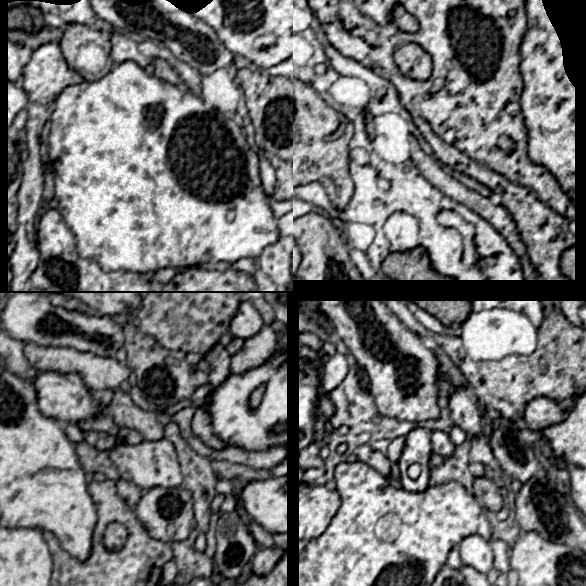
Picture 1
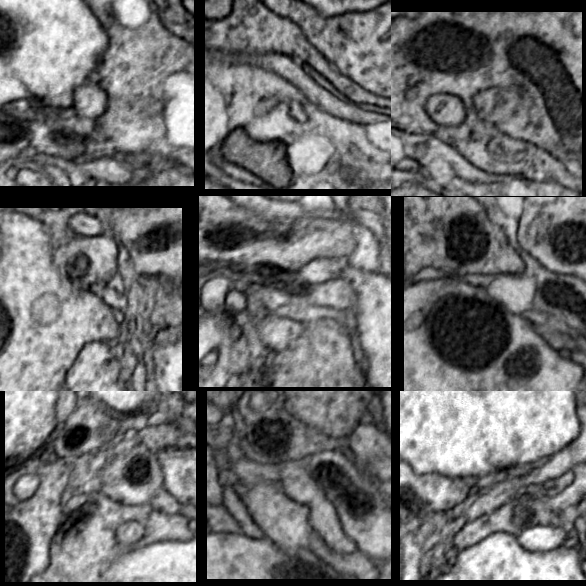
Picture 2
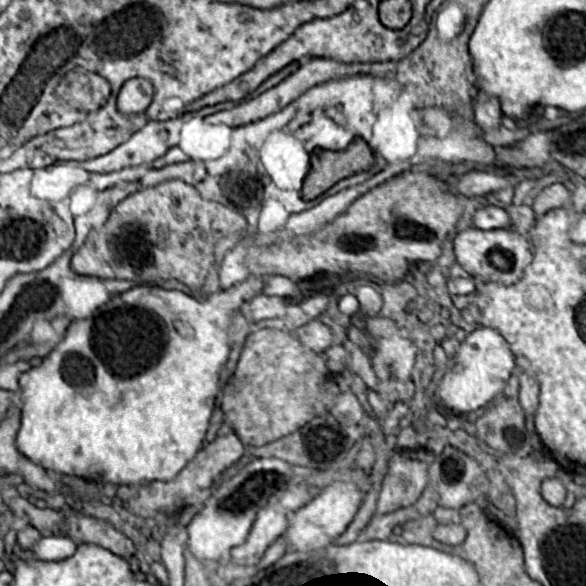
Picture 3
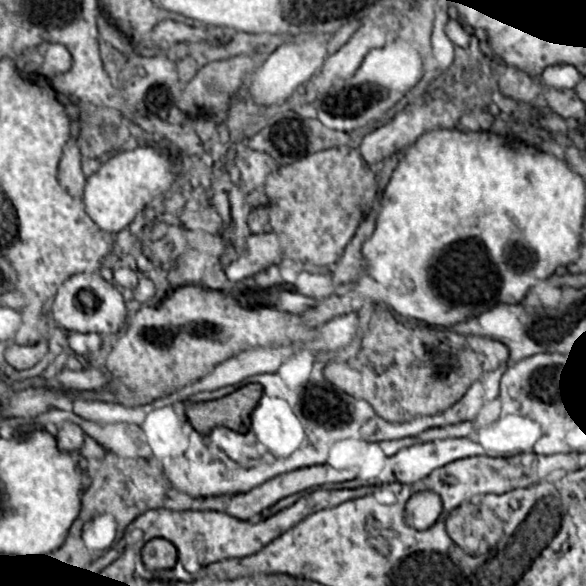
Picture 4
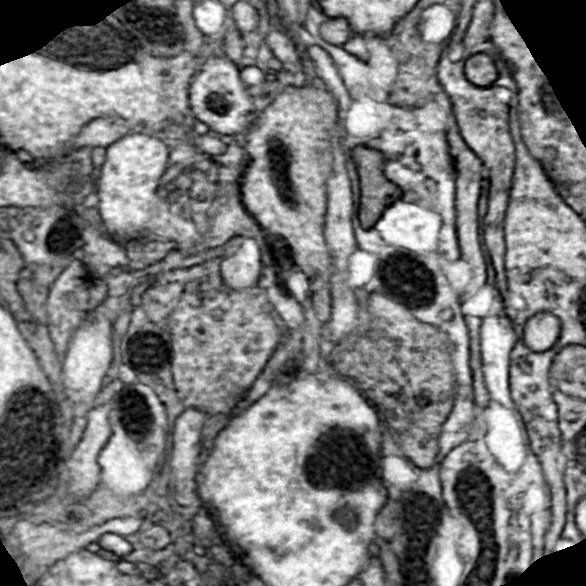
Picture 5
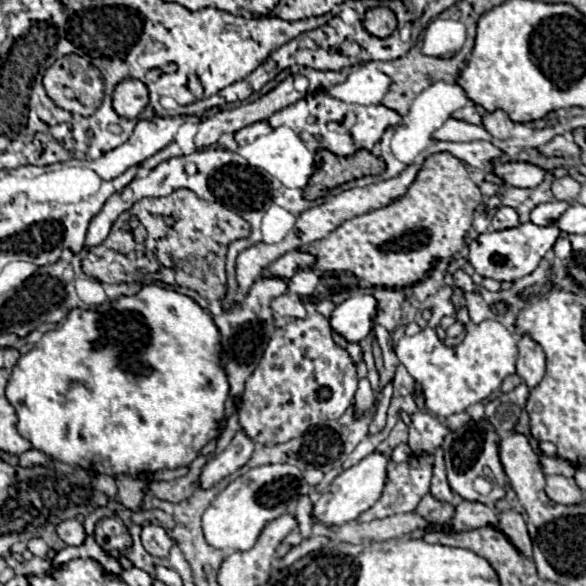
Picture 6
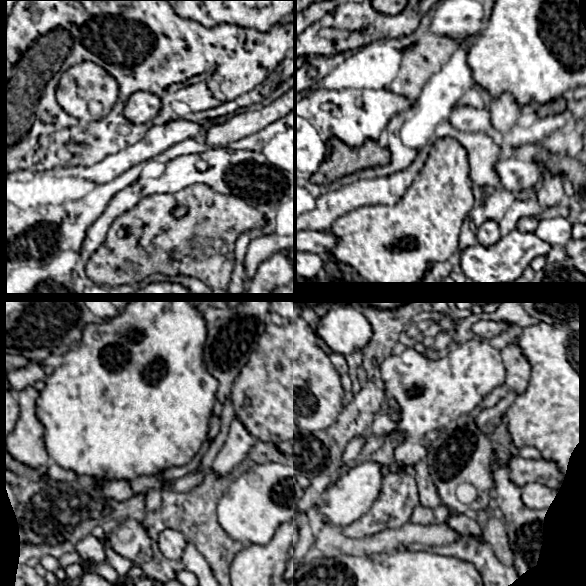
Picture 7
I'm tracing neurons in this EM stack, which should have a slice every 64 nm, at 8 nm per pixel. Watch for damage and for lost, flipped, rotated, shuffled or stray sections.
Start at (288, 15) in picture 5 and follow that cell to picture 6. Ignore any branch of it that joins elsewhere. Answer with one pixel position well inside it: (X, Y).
(565, 146)

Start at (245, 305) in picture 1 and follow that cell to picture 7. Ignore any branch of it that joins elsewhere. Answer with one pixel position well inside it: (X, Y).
(346, 331)

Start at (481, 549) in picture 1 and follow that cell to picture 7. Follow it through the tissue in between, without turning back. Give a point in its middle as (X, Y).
(558, 232)

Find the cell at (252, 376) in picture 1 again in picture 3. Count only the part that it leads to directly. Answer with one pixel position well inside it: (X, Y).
(395, 355)

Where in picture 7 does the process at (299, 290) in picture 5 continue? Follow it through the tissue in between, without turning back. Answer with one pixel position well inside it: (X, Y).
(307, 265)

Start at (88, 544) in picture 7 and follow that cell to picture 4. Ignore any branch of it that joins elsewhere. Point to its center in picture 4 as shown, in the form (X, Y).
(565, 102)

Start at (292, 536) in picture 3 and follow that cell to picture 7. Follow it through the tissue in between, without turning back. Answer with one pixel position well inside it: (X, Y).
(352, 496)

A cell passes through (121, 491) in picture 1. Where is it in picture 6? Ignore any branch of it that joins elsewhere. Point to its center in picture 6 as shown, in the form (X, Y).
(440, 490)

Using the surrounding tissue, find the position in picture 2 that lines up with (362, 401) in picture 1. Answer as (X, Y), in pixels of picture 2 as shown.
(163, 286)

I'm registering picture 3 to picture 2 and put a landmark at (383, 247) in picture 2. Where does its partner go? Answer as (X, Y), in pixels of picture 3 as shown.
(212, 266)

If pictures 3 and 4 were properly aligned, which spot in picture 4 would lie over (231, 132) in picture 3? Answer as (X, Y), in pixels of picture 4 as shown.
(330, 460)

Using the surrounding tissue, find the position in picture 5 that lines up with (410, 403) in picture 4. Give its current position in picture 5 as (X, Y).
(438, 358)

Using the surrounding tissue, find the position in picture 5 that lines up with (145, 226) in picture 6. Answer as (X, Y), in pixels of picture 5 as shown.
(426, 388)

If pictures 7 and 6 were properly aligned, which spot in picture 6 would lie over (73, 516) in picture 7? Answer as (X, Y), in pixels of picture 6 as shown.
(60, 502)

